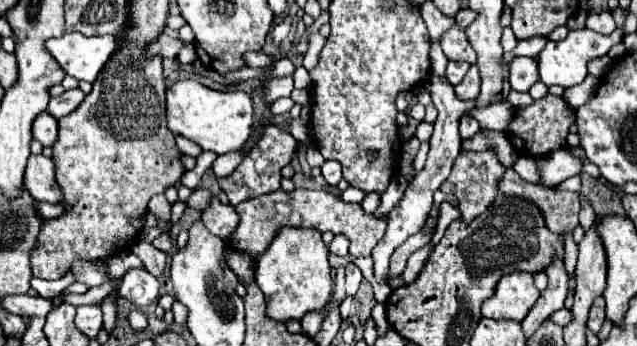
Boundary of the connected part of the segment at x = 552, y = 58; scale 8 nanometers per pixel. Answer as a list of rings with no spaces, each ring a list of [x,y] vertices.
[[[574,29],[568,33],[568,37],[564,41],[548,41],[546,47],[542,49],[540,53],[540,61],[538,61],[538,67],[540,67],[540,81],[544,85],[560,85],[560,87],[572,87],[572,85],[578,85],[586,79],[588,75],[588,61],[596,59],[596,57],[602,57],[610,51],[612,45],[620,43],[620,33],[614,31],[610,35],[600,35],[600,33],[594,33],[590,29]]]

